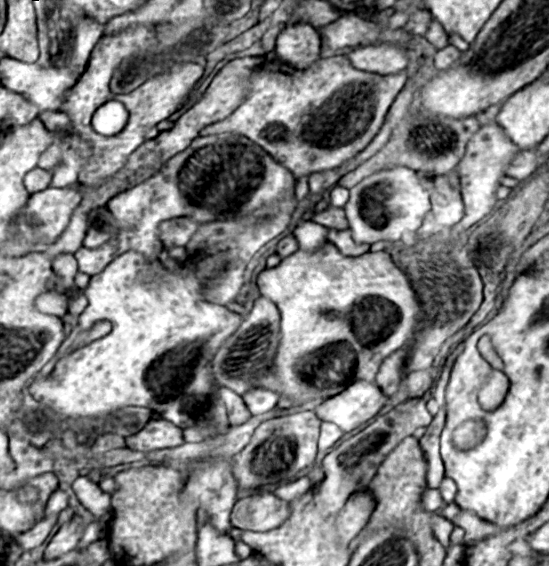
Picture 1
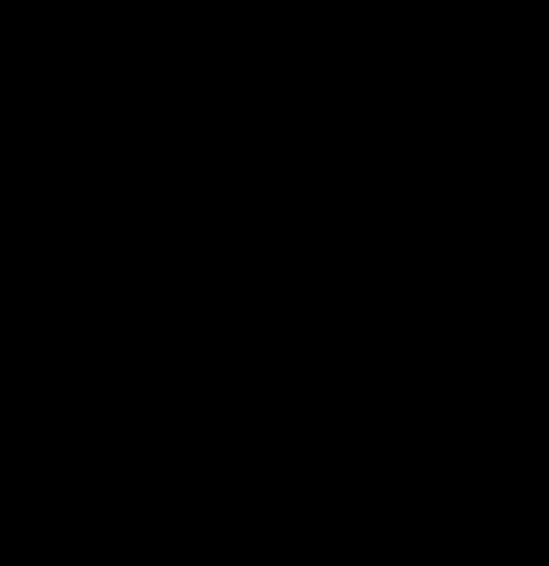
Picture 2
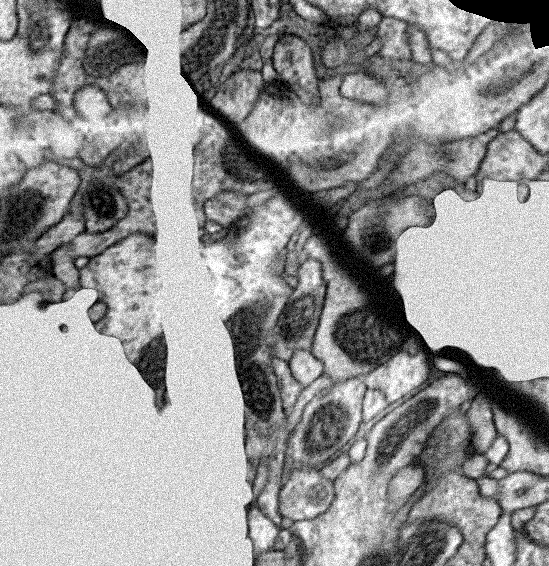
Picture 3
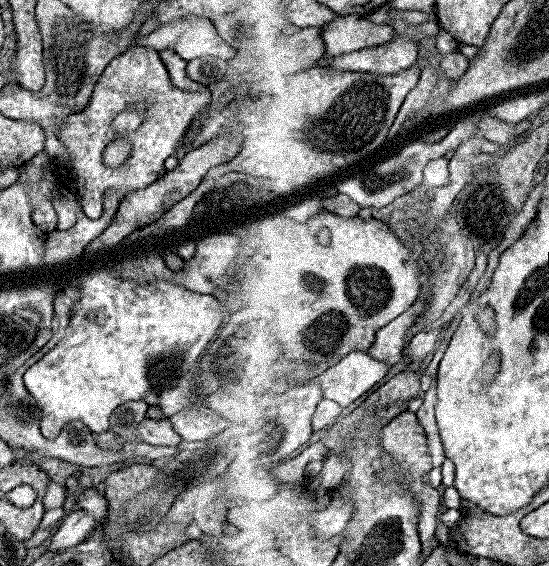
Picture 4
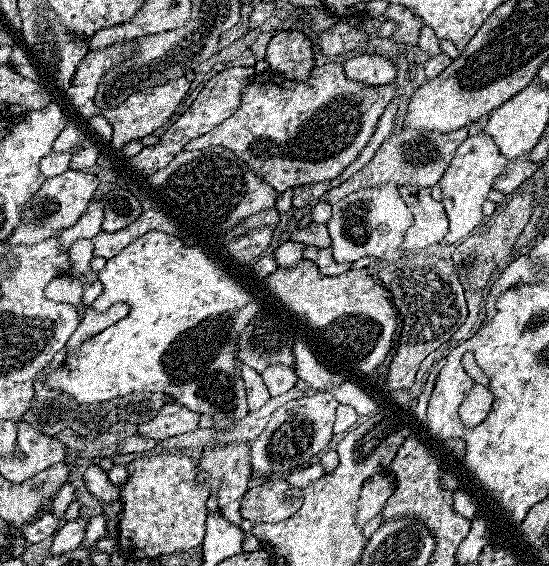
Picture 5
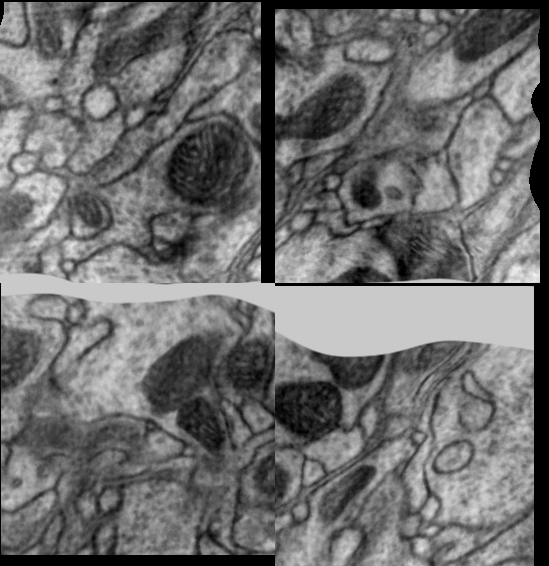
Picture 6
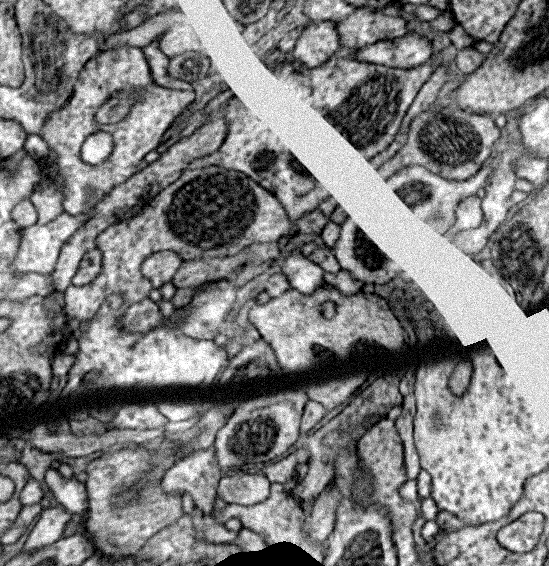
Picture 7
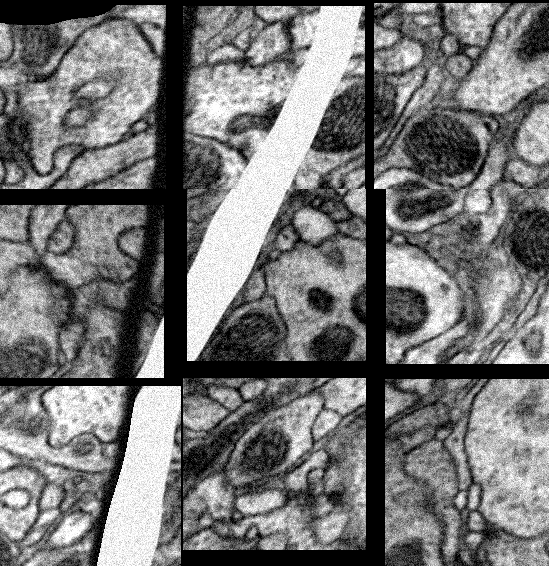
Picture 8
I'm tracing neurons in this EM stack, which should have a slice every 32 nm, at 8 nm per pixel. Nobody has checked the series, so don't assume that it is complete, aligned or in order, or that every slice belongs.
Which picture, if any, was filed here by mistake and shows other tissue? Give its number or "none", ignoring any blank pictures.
none

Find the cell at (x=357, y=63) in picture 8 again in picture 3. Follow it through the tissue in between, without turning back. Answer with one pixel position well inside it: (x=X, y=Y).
(x=358, y=87)

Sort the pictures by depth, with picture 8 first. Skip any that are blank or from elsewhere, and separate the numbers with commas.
8, 4, 7, 1, 5, 6, 3

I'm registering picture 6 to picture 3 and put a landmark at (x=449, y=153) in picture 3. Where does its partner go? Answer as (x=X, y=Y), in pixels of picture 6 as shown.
(x=426, y=121)

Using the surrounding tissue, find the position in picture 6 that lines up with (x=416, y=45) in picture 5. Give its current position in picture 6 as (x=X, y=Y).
(x=415, y=18)

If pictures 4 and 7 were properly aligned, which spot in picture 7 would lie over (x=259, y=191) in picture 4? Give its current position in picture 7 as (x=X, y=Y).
(x=236, y=184)

